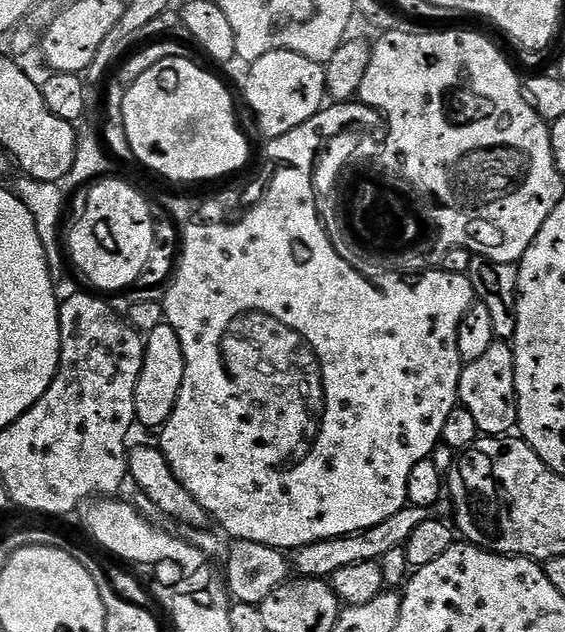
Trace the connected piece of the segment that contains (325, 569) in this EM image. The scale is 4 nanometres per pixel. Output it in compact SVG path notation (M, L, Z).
M406 505L403 509L399 509L399 513L391 513L391 517L387 517L387 521L379 521L379 525L375 525L359 535L331 537L296 548L291 555L292 570L302 579L328 580L329 576L347 565L359 565L363 561L376 563L384 560L384 555L391 554L396 547L397 550L404 548L411 533L415 533L415 529L419 525L423 525L423 521L427 521L430 517L430 508Z

